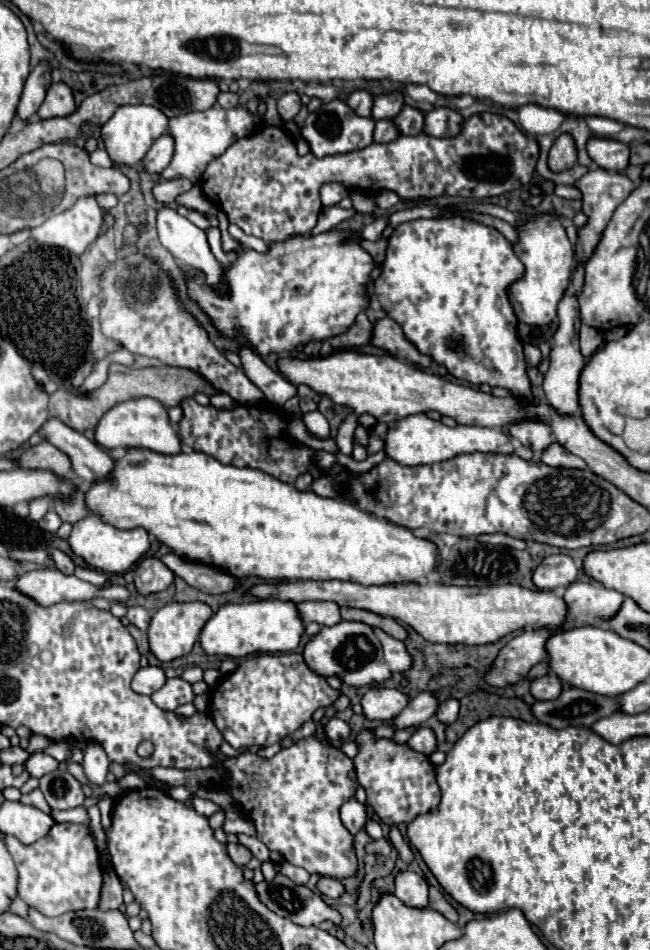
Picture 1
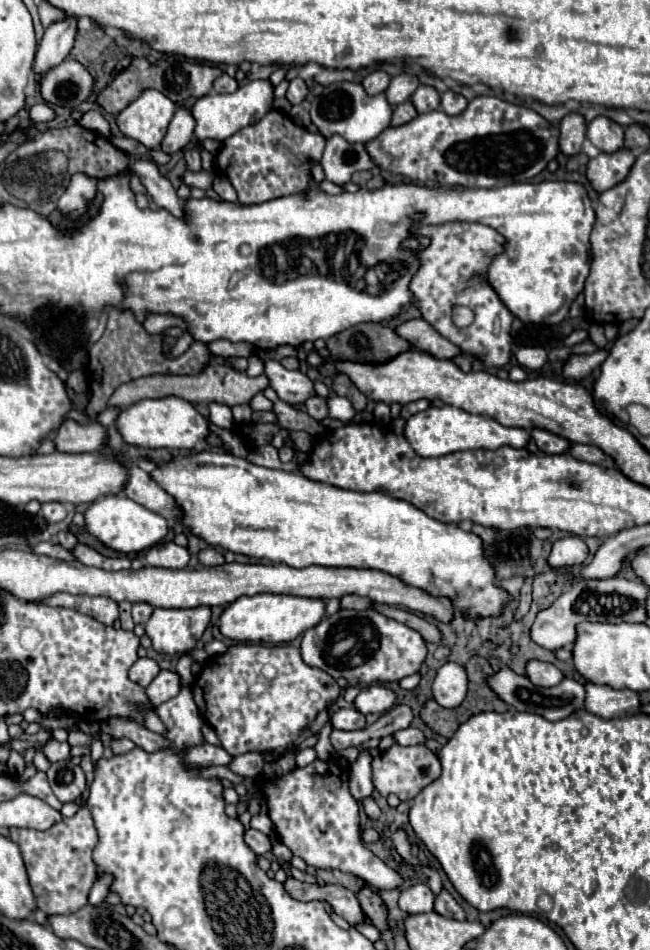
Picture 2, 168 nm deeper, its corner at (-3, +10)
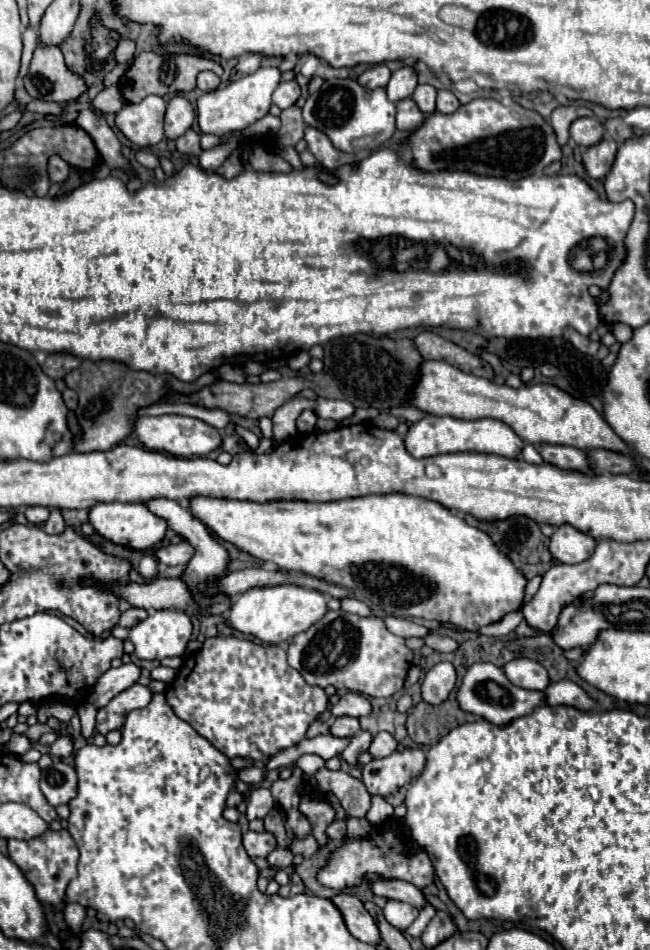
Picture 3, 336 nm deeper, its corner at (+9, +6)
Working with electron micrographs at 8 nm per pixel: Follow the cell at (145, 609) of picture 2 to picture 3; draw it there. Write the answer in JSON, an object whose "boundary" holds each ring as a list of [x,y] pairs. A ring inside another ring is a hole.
{"boundary":[[[132,607],[132,609],[128,609],[128,611],[124,611],[122,615],[120,615],[120,627],[124,627],[124,629],[130,629],[130,627],[134,627],[138,621],[142,621],[142,619],[146,619],[148,617],[148,611],[146,609],[138,609],[138,607]]]}

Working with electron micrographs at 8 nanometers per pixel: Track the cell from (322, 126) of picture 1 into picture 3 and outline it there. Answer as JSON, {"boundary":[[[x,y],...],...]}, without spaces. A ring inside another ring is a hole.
{"boundary":[[[328,79],[318,93],[312,93],[302,107],[304,123],[324,131],[332,145],[344,153],[362,157],[382,143],[386,143],[396,131],[396,105],[388,101],[386,89],[366,89],[356,79]]]}

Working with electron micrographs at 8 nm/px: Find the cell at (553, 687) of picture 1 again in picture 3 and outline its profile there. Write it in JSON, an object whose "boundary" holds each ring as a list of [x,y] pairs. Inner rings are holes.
{"boundary":[[[514,659],[506,663],[502,669],[506,677],[510,679],[510,683],[522,689],[544,691],[550,683],[546,669],[538,661],[532,661],[532,659]]]}

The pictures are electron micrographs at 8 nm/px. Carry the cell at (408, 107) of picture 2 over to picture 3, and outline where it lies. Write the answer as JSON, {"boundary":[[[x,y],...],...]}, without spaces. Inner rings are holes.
{"boundary":[[[412,97],[398,101],[396,107],[398,107],[398,113],[396,113],[398,129],[410,131],[410,129],[416,129],[424,121],[424,113],[418,109],[418,105]]]}

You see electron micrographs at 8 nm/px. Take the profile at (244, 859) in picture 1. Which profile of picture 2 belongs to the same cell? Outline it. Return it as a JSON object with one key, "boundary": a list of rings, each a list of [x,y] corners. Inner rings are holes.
{"boundary":[[[248,829],[248,831],[244,833],[244,841],[246,841],[246,845],[248,845],[256,855],[264,855],[264,853],[268,853],[268,851],[272,849],[268,837],[266,837],[264,833],[256,831],[256,829]]]}

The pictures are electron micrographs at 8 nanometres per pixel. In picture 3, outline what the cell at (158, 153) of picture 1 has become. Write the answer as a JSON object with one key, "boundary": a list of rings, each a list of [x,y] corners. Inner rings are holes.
{"boundary":[[[174,95],[168,101],[168,109],[166,109],[166,121],[164,121],[166,137],[178,139],[184,131],[192,127],[194,119],[196,119],[196,113],[192,103],[184,95]]]}

